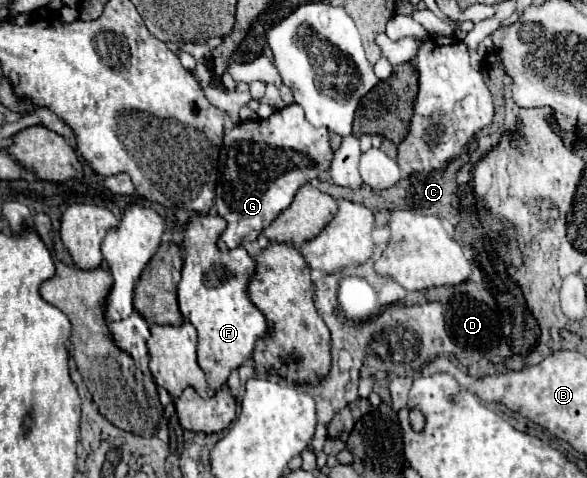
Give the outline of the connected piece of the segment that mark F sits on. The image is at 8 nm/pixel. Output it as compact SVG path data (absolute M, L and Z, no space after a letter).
M196 216L186 224L186 236L182 240L184 246L184 268L182 268L182 280L178 284L178 304L186 320L194 324L198 330L198 364L206 374L208 386L212 392L218 392L222 384L228 380L230 372L234 368L240 368L244 360L252 358L256 340L266 336L268 324L264 314L252 304L246 288L256 272L256 262L248 252L242 254L224 254L218 248L218 238L226 228L226 220L220 216Z

